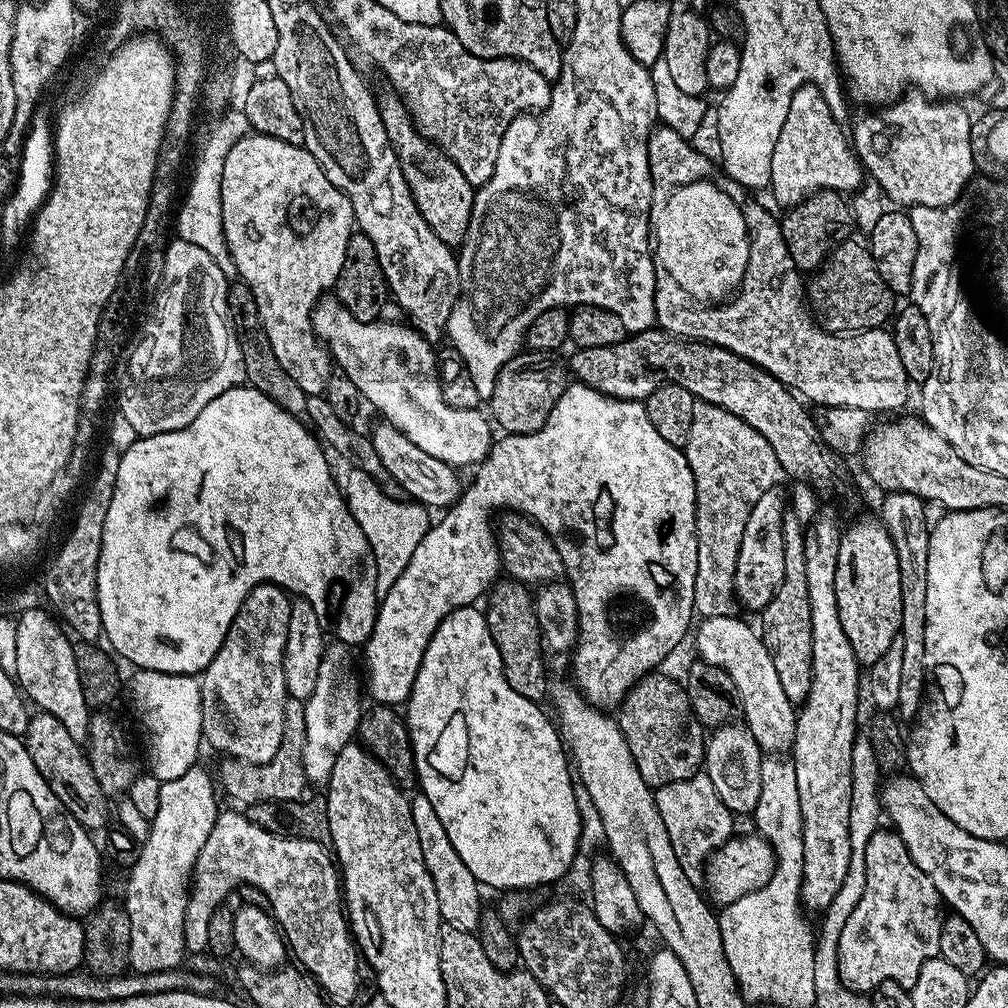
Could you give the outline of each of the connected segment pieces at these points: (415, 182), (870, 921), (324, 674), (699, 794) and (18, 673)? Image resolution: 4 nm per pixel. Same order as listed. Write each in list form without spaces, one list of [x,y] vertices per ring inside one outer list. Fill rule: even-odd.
[[[388,90],[384,97],[381,95],[378,107],[388,143],[395,148],[400,158],[400,169],[404,172],[408,189],[416,200],[422,218],[426,218],[430,230],[434,230],[436,240],[441,245],[453,250],[459,249],[470,226],[476,188],[468,181],[466,174],[458,170],[456,163],[417,128],[416,121],[408,111],[408,105],[395,91]]]
[[[894,830],[872,832],[866,842],[866,890],[854,906],[846,926],[842,926],[842,938],[838,938],[838,974],[852,992],[871,993],[882,982],[897,980],[903,988],[912,989],[918,982],[918,970],[928,960],[937,959],[940,947],[940,922],[942,901],[934,882],[918,870],[914,858],[906,850],[902,838]]]
[[[332,642],[325,647],[322,654],[322,666],[318,666],[318,682],[314,692],[304,701],[306,714],[306,746],[302,750],[302,766],[309,785],[327,785],[330,774],[334,770],[334,762],[338,754],[347,744],[353,743],[360,726],[360,692],[362,696],[362,680],[356,677],[352,669],[353,649],[347,644]]]
[[[697,774],[690,778],[682,778],[678,782],[663,784],[655,789],[656,805],[658,814],[662,814],[662,822],[666,822],[666,834],[670,834],[670,846],[674,846],[674,854],[678,858],[678,863],[682,865],[682,870],[690,882],[699,885],[704,878],[704,866],[709,856],[714,850],[718,850],[734,834],[732,820],[734,813],[723,804],[718,792],[708,775]]]
[[[42,608],[23,609],[19,613],[20,618],[15,619],[15,658],[12,661],[14,678],[27,699],[34,706],[36,704],[35,707],[58,718],[72,739],[82,744],[88,739],[92,712],[78,679],[75,645],[68,640],[67,631],[61,623]]]

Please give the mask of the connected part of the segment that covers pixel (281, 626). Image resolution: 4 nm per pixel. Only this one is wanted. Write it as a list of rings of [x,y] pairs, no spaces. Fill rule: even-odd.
[[[259,584],[246,594],[218,654],[210,661],[199,677],[202,694],[203,739],[212,748],[224,752],[225,757],[243,760],[246,764],[261,765],[270,762],[282,746],[284,729],[284,703],[290,699],[286,690],[284,651],[286,630],[290,626],[292,600],[289,593],[276,584]]]

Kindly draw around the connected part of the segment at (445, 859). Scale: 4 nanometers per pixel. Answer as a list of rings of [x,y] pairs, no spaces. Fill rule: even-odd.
[[[423,794],[411,797],[414,830],[418,830],[418,846],[422,846],[422,858],[426,862],[426,870],[434,882],[434,890],[438,894],[438,910],[441,921],[453,928],[461,928],[467,932],[476,932],[479,926],[482,904],[480,904],[481,885],[476,883],[474,874],[466,870],[466,862],[458,858],[458,850],[450,843],[446,829],[442,827],[442,818],[430,806],[430,798]]]

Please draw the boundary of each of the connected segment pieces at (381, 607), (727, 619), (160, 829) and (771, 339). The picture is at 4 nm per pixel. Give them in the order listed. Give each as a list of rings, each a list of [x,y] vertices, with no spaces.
[[[579,382],[569,383],[564,393],[558,398],[554,410],[550,410],[548,422],[536,432],[514,436],[504,434],[493,443],[485,460],[481,460],[475,469],[476,477],[472,485],[461,491],[459,500],[443,513],[440,521],[429,527],[428,533],[422,542],[413,544],[407,553],[408,561],[396,573],[396,581],[389,592],[379,601],[376,610],[376,621],[370,638],[363,645],[364,660],[368,663],[368,680],[366,676],[366,692],[377,704],[403,705],[412,693],[414,678],[418,674],[418,666],[426,654],[426,646],[438,630],[438,626],[456,608],[466,608],[477,603],[480,596],[480,580],[476,576],[460,576],[460,572],[476,572],[484,564],[484,555],[490,548],[490,524],[488,528],[488,515],[495,508],[523,513],[528,519],[534,521],[542,531],[549,536],[562,558],[566,583],[572,587],[574,602],[578,606],[578,626],[580,632],[576,636],[576,647],[570,653],[572,659],[572,676],[575,687],[589,704],[601,710],[612,710],[623,701],[632,688],[642,677],[649,675],[680,643],[684,635],[694,624],[694,574],[698,570],[698,542],[696,541],[696,483],[694,474],[690,470],[688,460],[681,449],[670,446],[658,430],[654,430],[643,403],[639,400],[616,400],[613,396],[606,396],[596,388],[591,388]]]
[[[736,614],[710,616],[701,619],[699,624],[695,629],[699,659],[705,664],[724,669],[725,674],[734,682],[743,723],[757,740],[762,752],[787,753],[794,742],[797,709],[782,690],[778,670],[774,670],[774,662],[770,662],[770,654],[761,633],[757,629],[755,632],[746,621],[739,620]]]
[[[203,766],[186,770],[182,778],[165,780],[160,785],[162,799],[158,801],[158,814],[154,814],[149,836],[140,845],[140,857],[127,873],[128,889],[122,895],[130,916],[128,968],[131,971],[157,972],[185,963],[186,902],[196,859],[216,825],[216,792],[218,796],[213,773],[211,776]]]
[[[760,204],[743,205],[744,217],[748,223],[748,230],[752,245],[750,246],[750,258],[746,266],[746,274],[742,278],[740,287],[736,289],[734,295],[727,302],[717,303],[715,306],[700,306],[696,312],[696,316],[692,316],[688,320],[688,328],[693,337],[709,344],[716,344],[718,347],[724,347],[726,350],[733,351],[734,354],[740,355],[744,359],[748,359],[750,363],[756,364],[760,368],[764,368],[774,378],[782,381],[788,389],[795,390],[805,401],[813,400],[816,406],[825,408],[853,408],[854,410],[866,410],[870,414],[876,412],[892,412],[895,408],[900,408],[908,400],[908,387],[910,381],[906,370],[902,370],[902,361],[898,359],[898,346],[894,346],[894,338],[891,331],[884,328],[867,328],[864,332],[853,332],[851,334],[841,334],[839,332],[828,332],[820,327],[819,323],[810,315],[810,305],[808,302],[808,293],[806,291],[806,280],[802,275],[798,266],[794,266],[794,258],[790,258],[790,250],[786,250],[786,238],[780,229],[780,221],[774,215],[771,216],[766,209]]]

